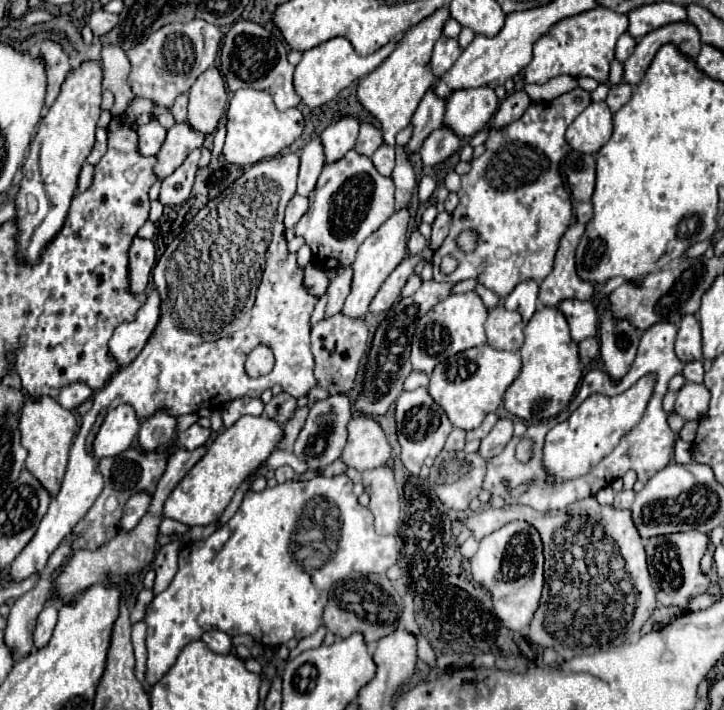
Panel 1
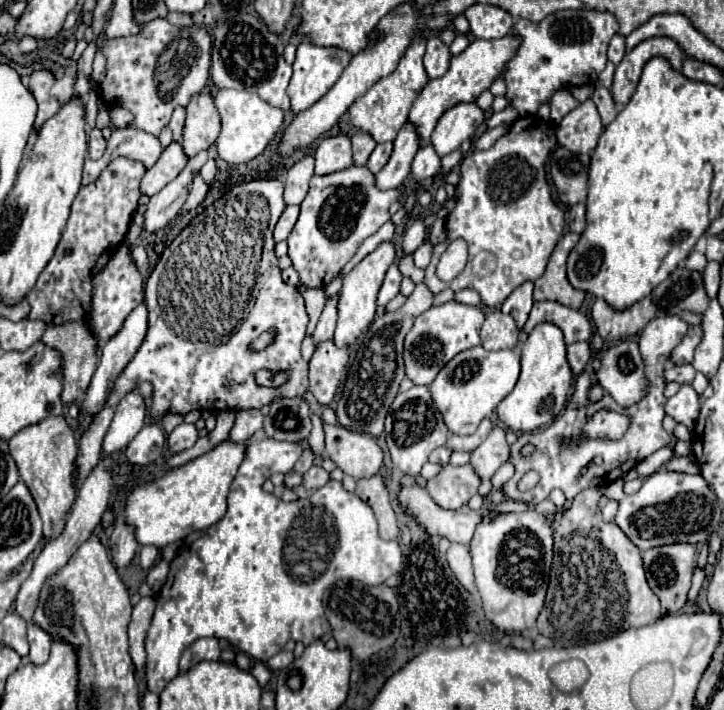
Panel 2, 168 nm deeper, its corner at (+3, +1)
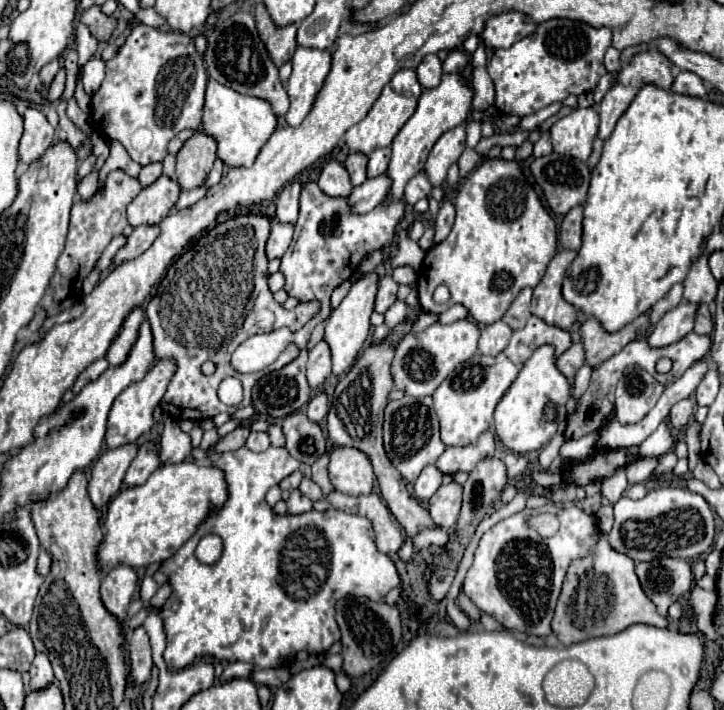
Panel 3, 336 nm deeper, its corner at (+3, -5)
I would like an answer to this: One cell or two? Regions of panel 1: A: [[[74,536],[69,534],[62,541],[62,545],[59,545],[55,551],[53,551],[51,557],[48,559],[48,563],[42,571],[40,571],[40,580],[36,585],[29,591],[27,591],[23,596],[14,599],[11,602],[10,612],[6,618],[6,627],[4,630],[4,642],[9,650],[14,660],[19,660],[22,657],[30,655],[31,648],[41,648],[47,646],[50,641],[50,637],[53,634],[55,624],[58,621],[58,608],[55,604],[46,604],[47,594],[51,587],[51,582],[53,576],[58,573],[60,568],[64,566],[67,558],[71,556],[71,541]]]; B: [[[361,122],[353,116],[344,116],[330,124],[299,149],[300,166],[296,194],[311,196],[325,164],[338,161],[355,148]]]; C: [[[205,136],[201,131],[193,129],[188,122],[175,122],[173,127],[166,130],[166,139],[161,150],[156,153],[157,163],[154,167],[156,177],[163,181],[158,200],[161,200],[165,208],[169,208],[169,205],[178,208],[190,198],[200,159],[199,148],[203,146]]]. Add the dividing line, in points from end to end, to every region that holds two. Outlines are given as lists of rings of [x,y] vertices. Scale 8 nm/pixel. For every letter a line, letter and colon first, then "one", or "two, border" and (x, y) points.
A: two, border (46, 604), (36, 618), (32, 632), (34, 645)
B: two, border (319, 135), (323, 149), (326, 163)
C: two, border (198, 148), (195, 148), (167, 176), (161, 178)

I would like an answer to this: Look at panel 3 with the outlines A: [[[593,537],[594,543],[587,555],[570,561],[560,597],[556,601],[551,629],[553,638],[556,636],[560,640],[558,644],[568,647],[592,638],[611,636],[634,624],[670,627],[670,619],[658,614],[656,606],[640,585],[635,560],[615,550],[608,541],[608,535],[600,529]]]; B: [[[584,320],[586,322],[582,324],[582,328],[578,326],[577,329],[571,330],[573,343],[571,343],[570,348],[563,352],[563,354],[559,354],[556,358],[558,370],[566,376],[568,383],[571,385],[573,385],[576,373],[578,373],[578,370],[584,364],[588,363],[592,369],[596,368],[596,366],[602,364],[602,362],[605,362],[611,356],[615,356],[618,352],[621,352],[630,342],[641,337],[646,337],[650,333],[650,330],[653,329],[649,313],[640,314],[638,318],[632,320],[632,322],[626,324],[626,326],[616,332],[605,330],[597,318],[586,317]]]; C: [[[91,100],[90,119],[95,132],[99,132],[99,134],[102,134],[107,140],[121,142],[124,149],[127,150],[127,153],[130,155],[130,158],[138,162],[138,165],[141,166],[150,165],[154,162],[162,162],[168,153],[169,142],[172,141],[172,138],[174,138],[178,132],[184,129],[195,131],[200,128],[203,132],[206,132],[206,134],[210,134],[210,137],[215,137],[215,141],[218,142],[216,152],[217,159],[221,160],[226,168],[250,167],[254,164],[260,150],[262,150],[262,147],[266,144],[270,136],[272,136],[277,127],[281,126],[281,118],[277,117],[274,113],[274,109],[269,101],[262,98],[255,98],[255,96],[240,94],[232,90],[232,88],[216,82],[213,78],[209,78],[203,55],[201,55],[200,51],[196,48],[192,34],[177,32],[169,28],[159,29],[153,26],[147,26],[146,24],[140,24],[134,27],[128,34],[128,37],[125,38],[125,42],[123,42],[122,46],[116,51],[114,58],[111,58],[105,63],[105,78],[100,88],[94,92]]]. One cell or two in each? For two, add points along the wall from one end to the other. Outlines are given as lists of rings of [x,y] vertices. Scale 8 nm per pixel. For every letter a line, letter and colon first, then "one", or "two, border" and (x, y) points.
A: one
B: two, border (577, 329), (582, 346), (587, 362)
C: two, border (209, 78), (206, 82), (204, 101), (202, 103), (200, 127)

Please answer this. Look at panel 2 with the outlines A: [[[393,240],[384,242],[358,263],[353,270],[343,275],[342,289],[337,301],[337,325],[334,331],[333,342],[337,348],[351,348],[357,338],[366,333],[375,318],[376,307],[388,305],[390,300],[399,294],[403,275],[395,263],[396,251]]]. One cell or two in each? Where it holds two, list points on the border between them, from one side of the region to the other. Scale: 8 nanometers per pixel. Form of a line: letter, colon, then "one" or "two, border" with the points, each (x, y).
A: two, border (394, 263), (387, 268), (381, 281), (376, 295), (377, 306)

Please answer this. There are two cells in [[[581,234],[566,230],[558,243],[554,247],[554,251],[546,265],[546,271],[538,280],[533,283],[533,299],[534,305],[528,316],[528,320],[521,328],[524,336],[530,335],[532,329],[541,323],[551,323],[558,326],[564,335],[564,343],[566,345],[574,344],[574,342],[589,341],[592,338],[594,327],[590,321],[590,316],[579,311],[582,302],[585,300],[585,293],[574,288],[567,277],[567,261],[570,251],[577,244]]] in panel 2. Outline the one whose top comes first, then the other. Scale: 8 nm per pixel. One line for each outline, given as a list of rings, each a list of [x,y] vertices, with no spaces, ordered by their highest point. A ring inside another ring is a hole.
[[[566,230],[546,265],[546,271],[533,283],[535,302],[559,302],[567,308],[579,310],[585,300],[585,293],[574,288],[567,277],[567,261],[570,251],[577,244],[581,234]]]
[[[534,302],[528,320],[521,328],[522,334],[524,336],[530,335],[532,329],[541,323],[551,323],[558,326],[562,330],[566,345],[581,341],[590,342],[594,330],[590,316],[582,311],[567,308],[559,302]]]

